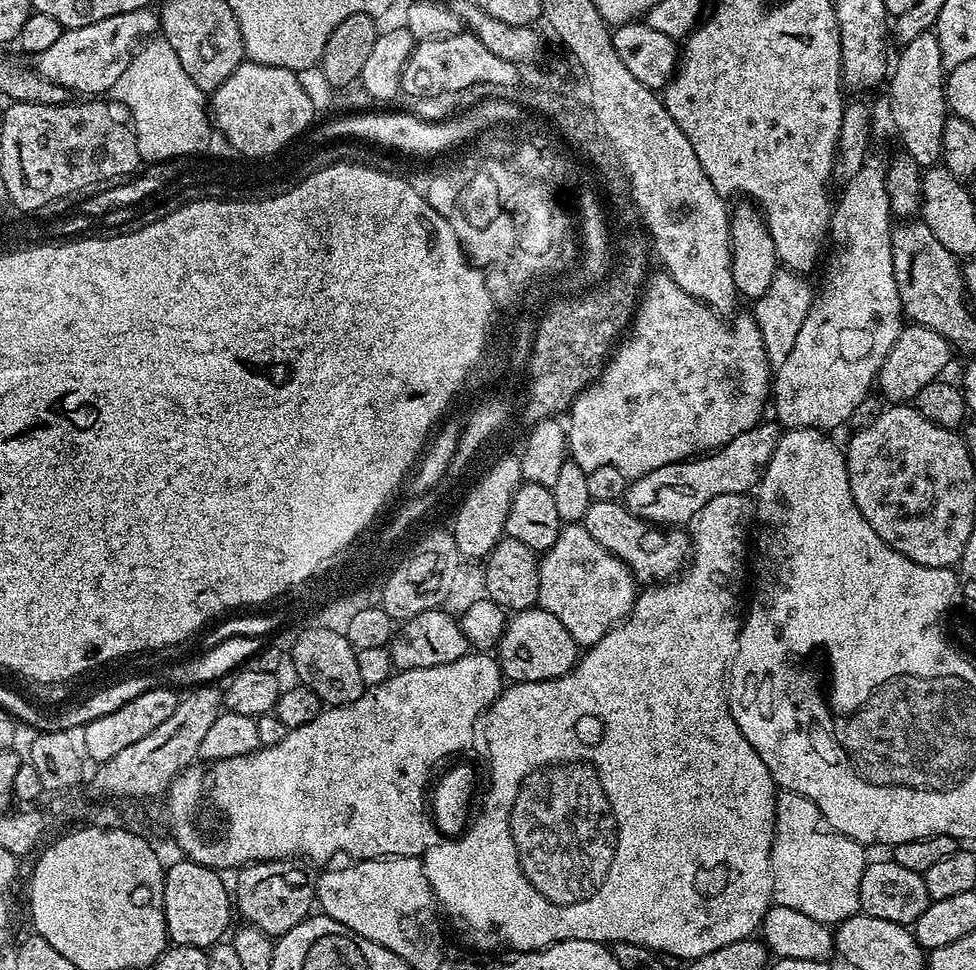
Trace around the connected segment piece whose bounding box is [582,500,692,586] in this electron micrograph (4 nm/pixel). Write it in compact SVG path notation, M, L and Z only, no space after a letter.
M594 500L586 510L583 526L607 552L613 552L632 571L632 577L640 586L655 586L665 583L684 571L692 555L692 537L683 527L660 527L635 516L620 500Z

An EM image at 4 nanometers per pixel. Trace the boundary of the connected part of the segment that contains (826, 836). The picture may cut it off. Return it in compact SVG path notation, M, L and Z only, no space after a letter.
M781 791L776 798L775 838L771 850L772 898L775 905L789 906L814 921L834 926L859 913L862 874L867 868L865 847L835 832L823 821L814 802L797 792Z

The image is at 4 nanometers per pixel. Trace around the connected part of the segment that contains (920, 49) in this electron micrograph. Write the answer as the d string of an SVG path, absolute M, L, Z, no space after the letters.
M935 31L918 34L899 49L900 57L890 68L888 108L892 111L892 124L904 143L903 151L911 160L927 170L939 165L943 157L942 126L950 115L948 99L944 96L946 69L942 66L942 50Z

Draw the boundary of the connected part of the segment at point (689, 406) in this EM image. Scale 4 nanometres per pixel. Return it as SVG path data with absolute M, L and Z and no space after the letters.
M663 270L653 271L647 277L642 289L640 303L636 306L636 315L632 318L632 323L627 329L628 337L621 339L617 343L614 351L608 357L608 363L604 365L600 375L592 384L586 385L575 400L572 401L570 411L566 419L566 448L570 453L570 459L578 462L578 466L585 472L598 470L598 466L614 466L614 470L622 470L622 474L629 478L640 477L650 474L658 467L666 466L670 463L678 463L683 460L690 460L701 457L707 453L713 453L717 448L722 448L740 434L750 430L759 424L764 415L764 403L767 405L772 391L772 381L774 379L774 368L769 363L767 352L763 346L762 330L756 324L756 319L752 314L746 316L731 317L732 325L728 325L723 315L703 304L701 300L696 300L674 278L670 278Z

